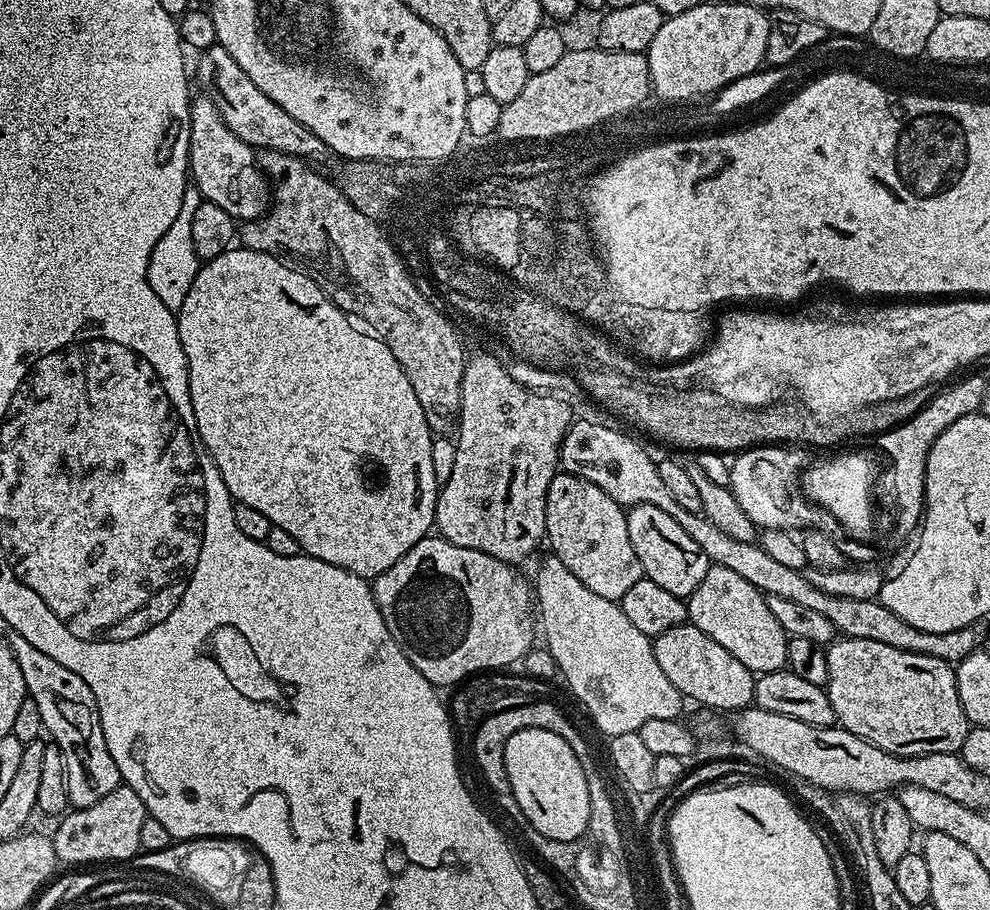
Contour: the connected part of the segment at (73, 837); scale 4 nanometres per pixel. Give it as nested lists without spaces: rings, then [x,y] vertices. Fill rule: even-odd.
[[[121,786],[110,790],[106,798],[94,806],[69,811],[59,821],[56,832],[51,833],[57,861],[76,866],[96,866],[101,862],[128,862],[141,851],[142,822],[148,817],[146,806],[134,790]]]

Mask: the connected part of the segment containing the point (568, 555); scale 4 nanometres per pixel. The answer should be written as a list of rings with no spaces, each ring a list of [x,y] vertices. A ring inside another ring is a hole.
[[[563,470],[557,471],[546,494],[544,530],[550,552],[560,558],[566,569],[595,594],[618,602],[626,594],[626,590],[634,586],[634,582],[645,579],[642,562],[638,562],[638,554],[634,554],[634,546],[630,546],[630,530],[625,509],[618,502],[614,502],[610,494],[598,490],[594,482],[586,482],[586,478],[578,478]]]

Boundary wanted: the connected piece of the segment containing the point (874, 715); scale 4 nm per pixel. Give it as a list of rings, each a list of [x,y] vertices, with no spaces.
[[[837,638],[827,645],[826,691],[830,706],[834,706],[836,724],[850,734],[858,734],[866,742],[878,746],[892,756],[925,756],[939,752],[959,753],[968,737],[969,722],[958,698],[956,670],[949,661],[930,654],[914,654],[898,650],[883,642],[870,642],[870,638]]]

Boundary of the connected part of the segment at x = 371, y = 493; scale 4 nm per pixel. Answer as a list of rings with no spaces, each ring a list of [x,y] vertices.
[[[233,246],[228,251],[218,254],[218,258],[207,261],[201,267],[200,273],[194,278],[194,286],[190,286],[190,294],[186,294],[186,302],[182,302],[180,311],[176,313],[176,325],[182,342],[182,350],[186,354],[186,362],[188,363],[188,393],[190,394],[190,402],[194,406],[194,422],[198,426],[198,434],[202,438],[204,448],[215,462],[222,482],[226,482],[226,490],[232,495],[236,504],[245,504],[253,510],[258,510],[258,514],[266,514],[266,518],[270,518],[272,527],[286,530],[286,534],[290,534],[290,538],[294,538],[298,542],[303,555],[313,556],[322,562],[330,562],[330,566],[344,568],[347,572],[358,574],[363,580],[369,582],[381,576],[386,570],[390,570],[390,566],[394,566],[394,562],[398,562],[398,558],[405,556],[419,540],[433,531],[436,523],[436,493],[438,491],[438,481],[434,474],[434,461],[430,458],[430,446],[434,439],[434,433],[426,422],[426,414],[422,414],[422,405],[419,404],[418,397],[414,394],[414,386],[410,386],[410,378],[406,378],[402,366],[398,366],[398,358],[394,358],[394,354],[390,354],[388,347],[378,337],[357,327],[346,313],[317,286],[315,280],[308,273],[300,271],[299,268],[281,260],[280,257],[274,256],[270,252],[259,252],[243,246]]]

